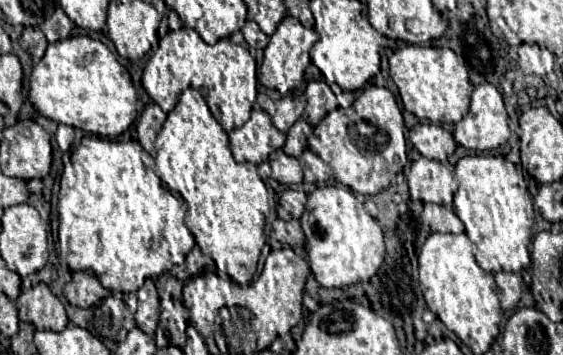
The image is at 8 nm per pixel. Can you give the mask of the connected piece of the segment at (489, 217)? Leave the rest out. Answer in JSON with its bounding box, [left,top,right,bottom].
[453,155,534,273]

